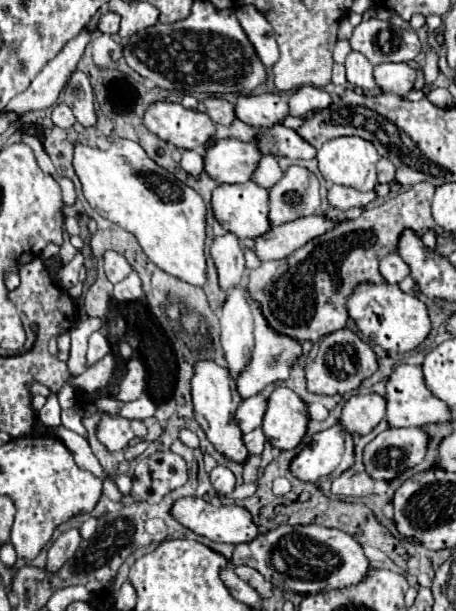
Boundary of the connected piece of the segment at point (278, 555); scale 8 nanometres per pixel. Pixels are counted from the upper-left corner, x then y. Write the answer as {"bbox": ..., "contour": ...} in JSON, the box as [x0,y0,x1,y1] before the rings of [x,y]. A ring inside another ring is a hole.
{"bbox":[232,524,370,594],"contour":[[[316,524],[278,526],[266,534],[260,534],[248,544],[238,544],[232,562],[236,566],[244,564],[256,568],[274,586],[286,586],[298,594],[318,594],[354,586],[362,582],[370,572],[370,562],[356,538],[342,530]]]}

